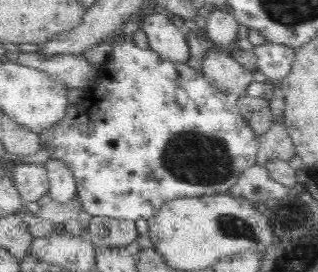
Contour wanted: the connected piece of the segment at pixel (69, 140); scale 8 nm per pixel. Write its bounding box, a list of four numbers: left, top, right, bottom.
[40,34,259,222]

